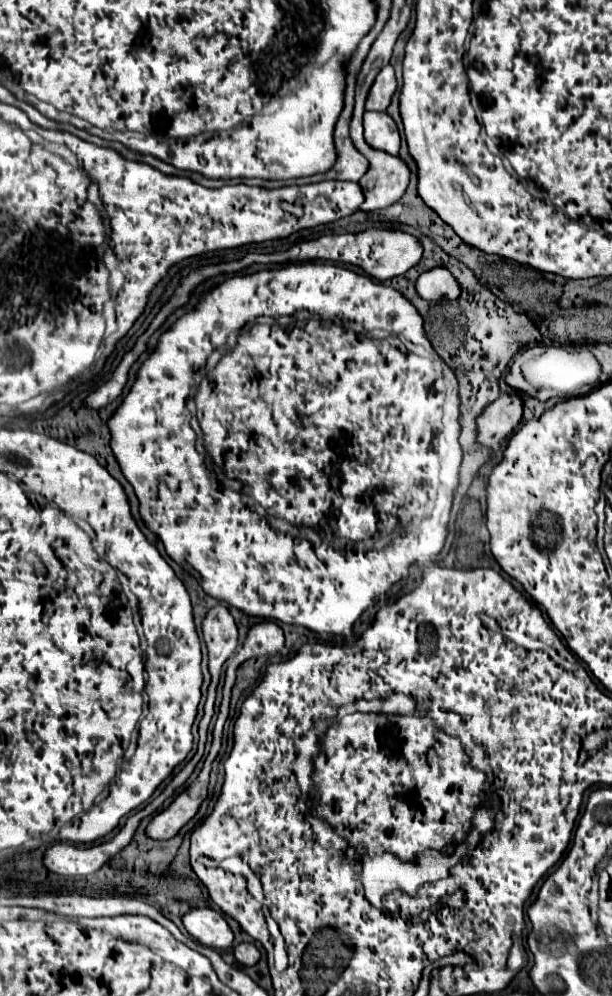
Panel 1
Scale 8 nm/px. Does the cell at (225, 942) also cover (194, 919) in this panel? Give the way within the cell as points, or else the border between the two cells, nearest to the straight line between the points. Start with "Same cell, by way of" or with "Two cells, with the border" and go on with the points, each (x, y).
Same cell, by way of (211, 936)

